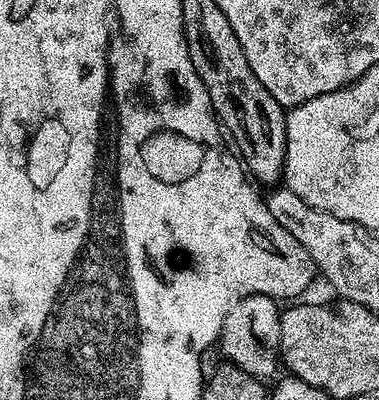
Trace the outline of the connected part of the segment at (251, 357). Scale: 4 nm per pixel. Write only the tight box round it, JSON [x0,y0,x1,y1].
[216,296,281,381]

